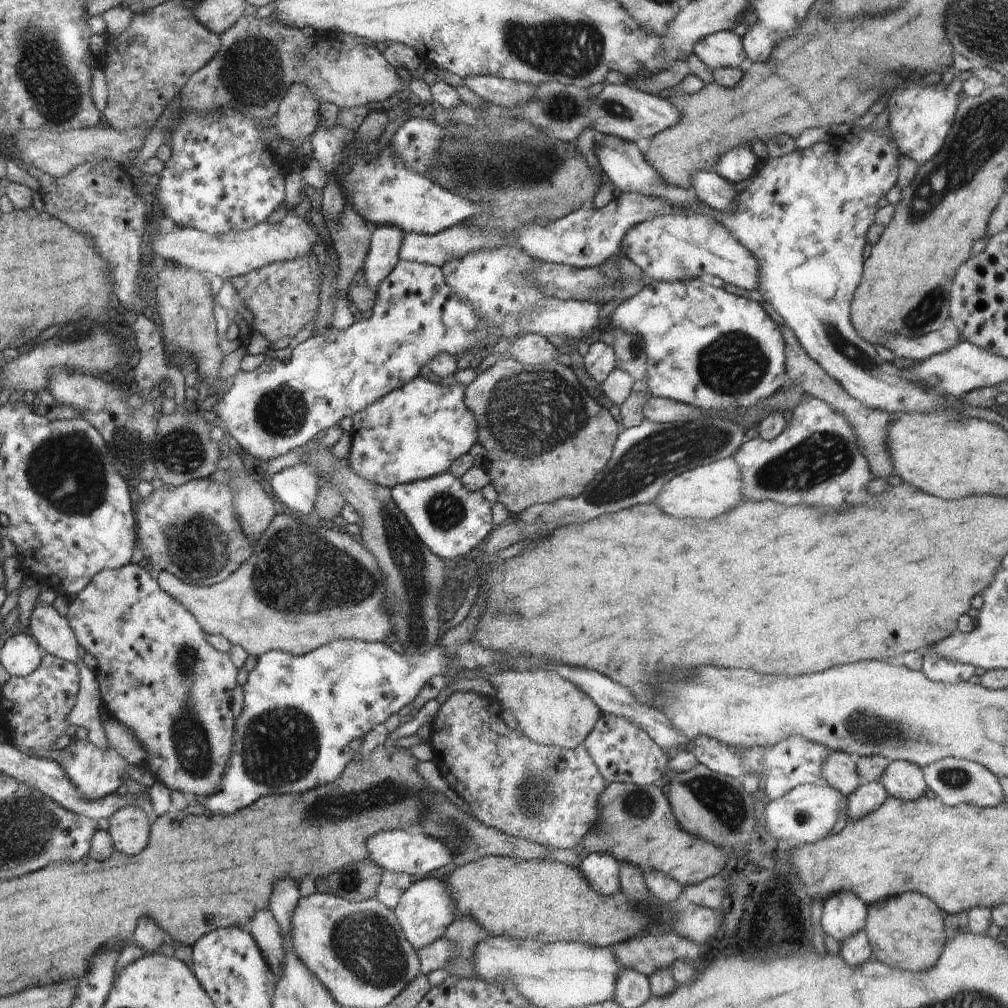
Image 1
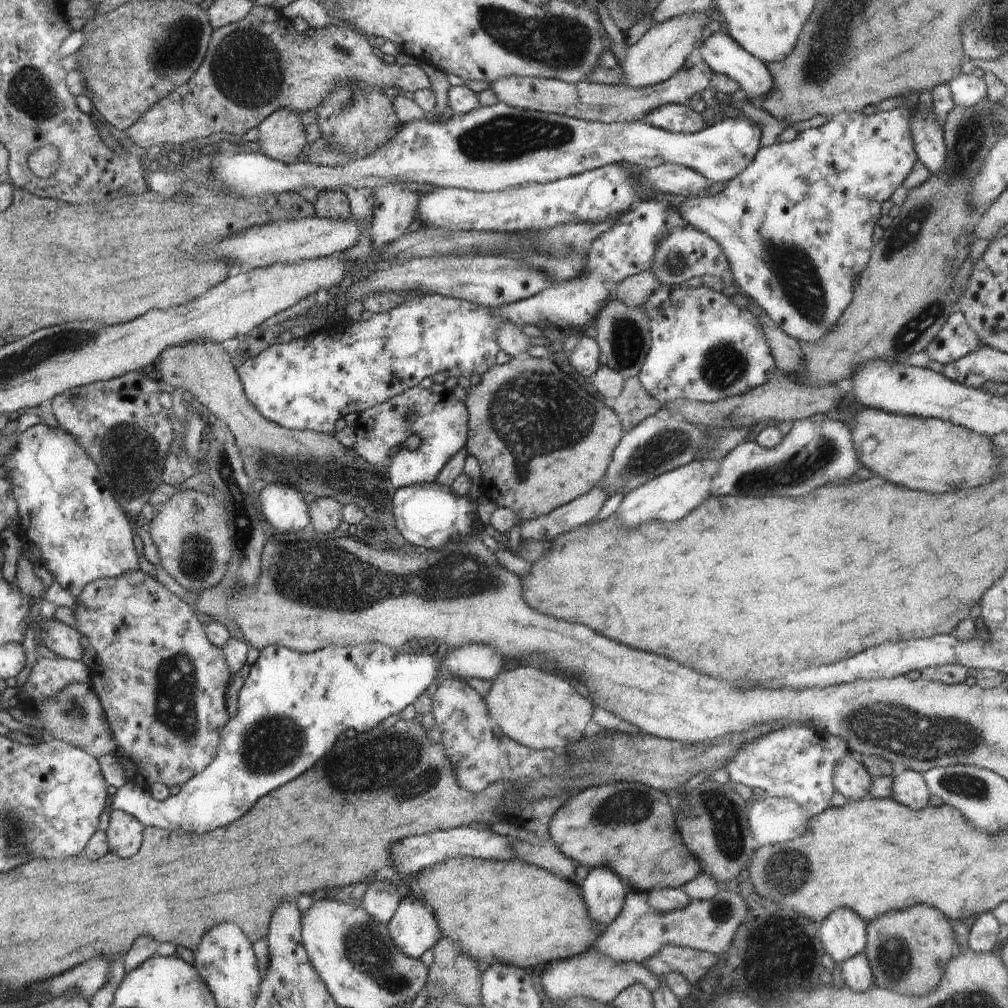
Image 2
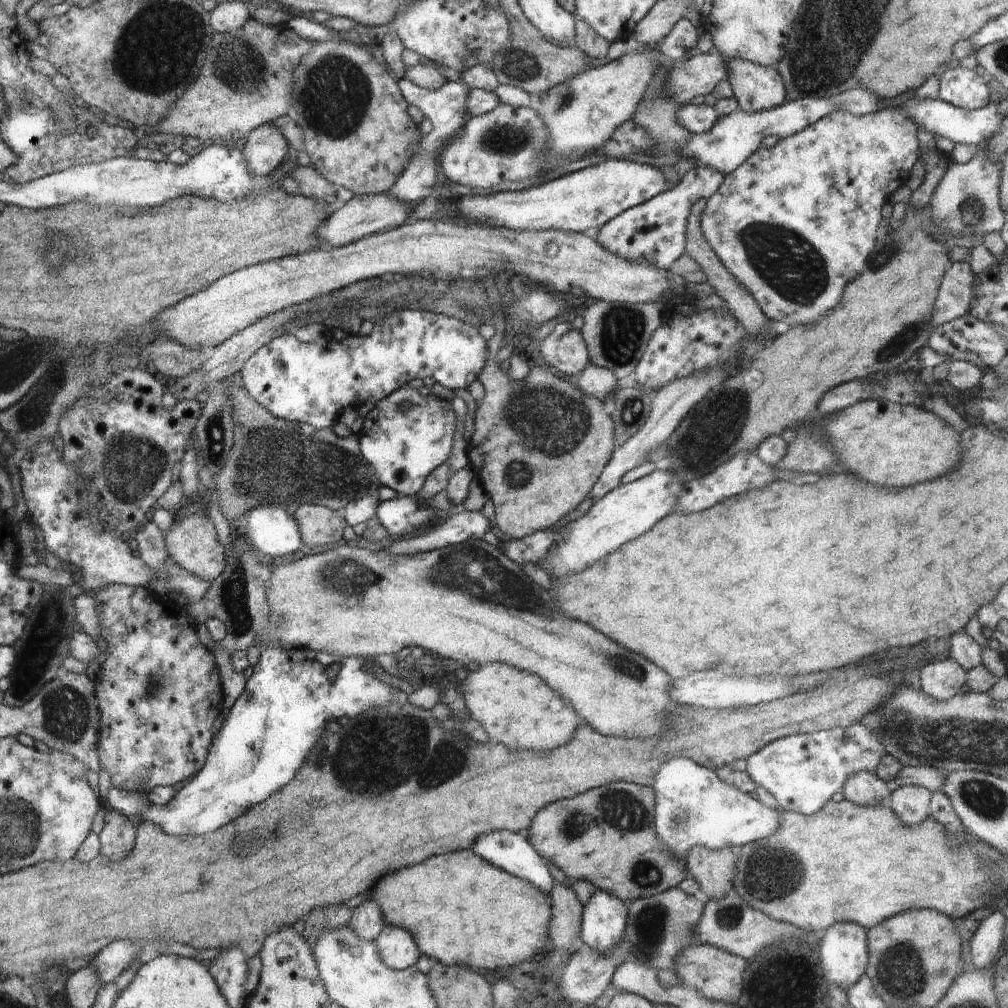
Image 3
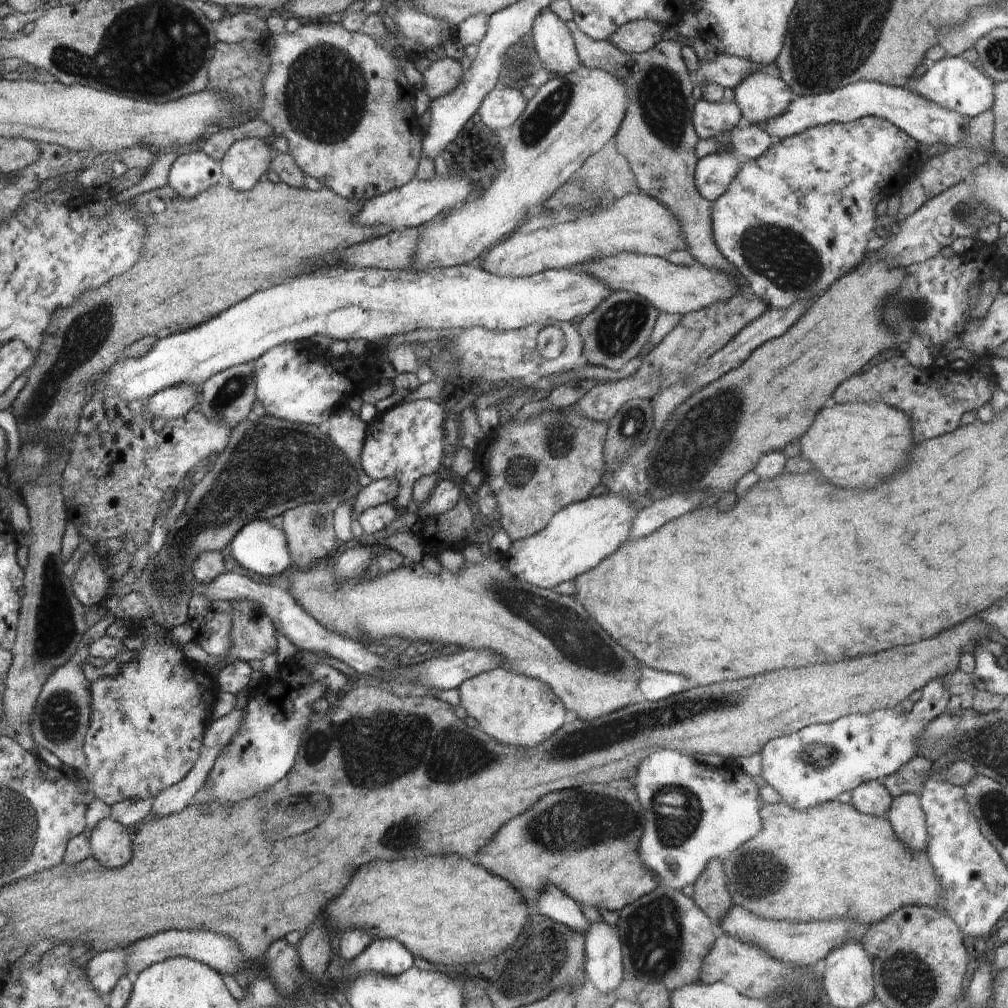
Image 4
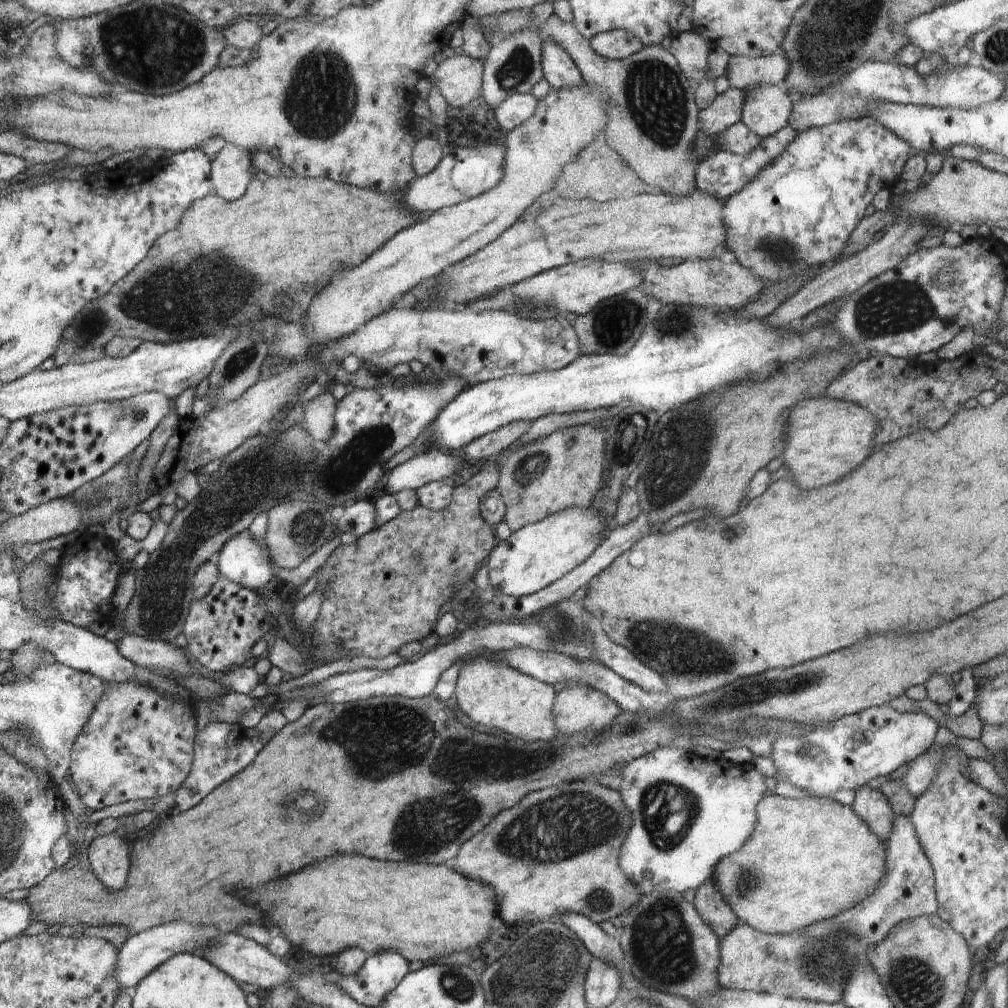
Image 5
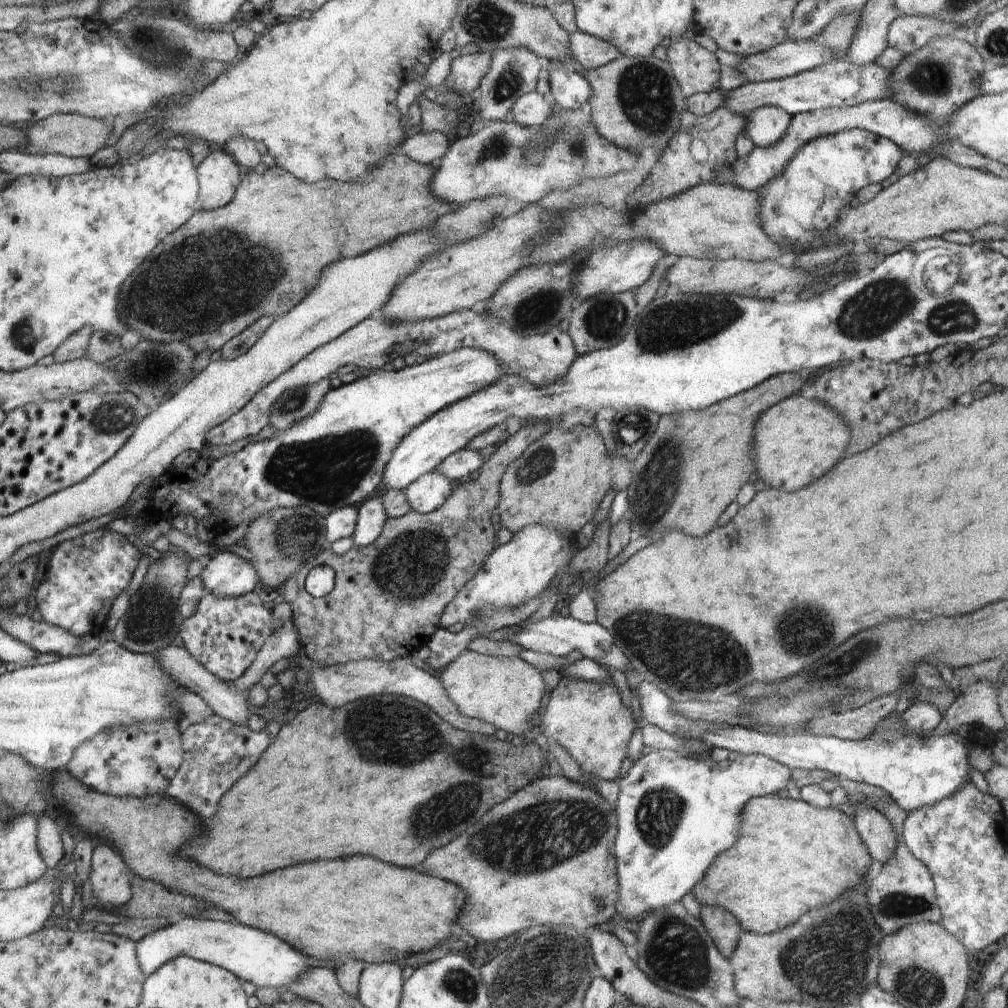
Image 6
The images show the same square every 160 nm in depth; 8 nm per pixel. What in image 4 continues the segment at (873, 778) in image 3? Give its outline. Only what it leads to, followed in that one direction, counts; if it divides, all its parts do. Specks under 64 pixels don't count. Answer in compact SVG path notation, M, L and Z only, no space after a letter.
M878 779L859 784L851 794L851 804L858 812L886 817L893 798Z

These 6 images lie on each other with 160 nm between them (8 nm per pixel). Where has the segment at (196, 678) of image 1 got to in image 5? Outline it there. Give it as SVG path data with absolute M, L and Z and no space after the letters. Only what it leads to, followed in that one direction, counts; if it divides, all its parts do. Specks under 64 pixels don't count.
M136 681L106 682L104 698L98 702L90 720L81 728L70 751L70 782L75 785L74 789L82 804L89 812L94 812L127 800L154 800L176 792L186 780L192 766L196 736L194 715L192 700L186 702Z

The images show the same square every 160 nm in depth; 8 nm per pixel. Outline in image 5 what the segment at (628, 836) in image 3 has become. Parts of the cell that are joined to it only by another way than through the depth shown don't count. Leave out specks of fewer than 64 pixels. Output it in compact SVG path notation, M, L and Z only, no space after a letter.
M582 780L532 791L525 798L510 812L502 812L502 816L498 816L490 828L482 828L482 832L478 832L478 836L474 836L474 840L462 848L462 856L458 856L456 864L458 872L474 880L488 882L490 888L498 892L498 904L502 904L500 918L506 924L528 924L546 916L562 916L569 912L583 914L600 924L604 920L620 918L641 899L641 889L624 874L619 865L620 848L630 832L632 818L618 790L593 780Z

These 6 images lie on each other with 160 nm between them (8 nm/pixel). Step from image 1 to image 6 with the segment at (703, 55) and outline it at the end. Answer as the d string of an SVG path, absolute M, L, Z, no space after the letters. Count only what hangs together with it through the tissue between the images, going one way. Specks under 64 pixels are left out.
M761 106L745 117L744 133L750 137L756 147L767 147L780 140L792 117L783 108Z

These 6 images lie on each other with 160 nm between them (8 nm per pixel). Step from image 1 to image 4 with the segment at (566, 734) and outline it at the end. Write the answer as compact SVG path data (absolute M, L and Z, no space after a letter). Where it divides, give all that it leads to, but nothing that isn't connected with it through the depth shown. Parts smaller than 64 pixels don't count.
M504 666L466 679L460 686L460 706L467 716L478 721L479 727L503 745L534 748L544 743L564 726L566 709L550 685L540 679L527 677Z

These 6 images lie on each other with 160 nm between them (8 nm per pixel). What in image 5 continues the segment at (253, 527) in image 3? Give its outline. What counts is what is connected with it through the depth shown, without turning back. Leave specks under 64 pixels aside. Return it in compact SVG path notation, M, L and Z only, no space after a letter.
M248 530L233 536L215 556L218 570L221 572L220 576L224 575L237 585L251 591L262 590L275 577L272 566L270 566L269 550L264 548L262 543L265 541L256 541Z

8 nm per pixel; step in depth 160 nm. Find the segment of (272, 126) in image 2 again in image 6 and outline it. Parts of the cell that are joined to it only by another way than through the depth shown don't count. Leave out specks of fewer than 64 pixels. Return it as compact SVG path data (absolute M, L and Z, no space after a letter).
M213 147L211 153L197 166L200 177L200 209L214 210L232 202L240 186L240 168L224 148Z

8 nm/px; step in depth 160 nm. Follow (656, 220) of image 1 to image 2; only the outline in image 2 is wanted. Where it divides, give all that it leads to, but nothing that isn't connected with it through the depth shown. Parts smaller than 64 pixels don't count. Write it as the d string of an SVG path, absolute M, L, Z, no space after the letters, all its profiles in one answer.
M689 225L684 228L674 228L672 232L668 232L664 236L662 244L658 244L658 254L656 254L656 258L653 258L653 267L650 272L660 283L668 286L678 285L694 276L704 274L718 276L727 285L734 281L730 263L718 244L714 240L710 240L710 236L706 236L704 232L698 232Z

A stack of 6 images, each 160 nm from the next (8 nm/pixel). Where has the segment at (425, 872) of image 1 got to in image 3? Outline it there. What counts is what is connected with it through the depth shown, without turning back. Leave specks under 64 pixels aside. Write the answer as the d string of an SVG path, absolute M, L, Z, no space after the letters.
M489 832L473 844L473 851L490 864L524 880L528 879L536 888L549 894L554 878L537 850L519 833Z

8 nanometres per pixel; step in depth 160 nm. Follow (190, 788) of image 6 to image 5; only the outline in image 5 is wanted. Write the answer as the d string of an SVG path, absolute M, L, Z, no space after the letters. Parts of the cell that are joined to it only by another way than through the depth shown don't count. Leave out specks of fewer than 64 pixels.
M279 708L269 710L254 728L246 728L240 723L213 722L196 736L194 747L194 764L190 776L184 780L182 788L176 794L176 808L180 812L196 806L205 796L208 796L217 786L230 780L244 770L256 755L273 739L273 736L287 723L286 717Z

